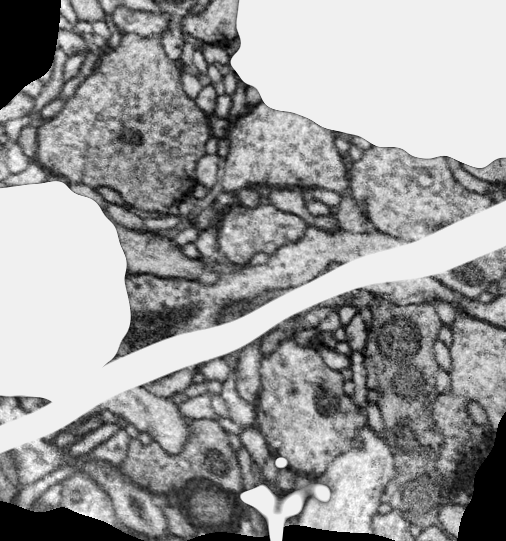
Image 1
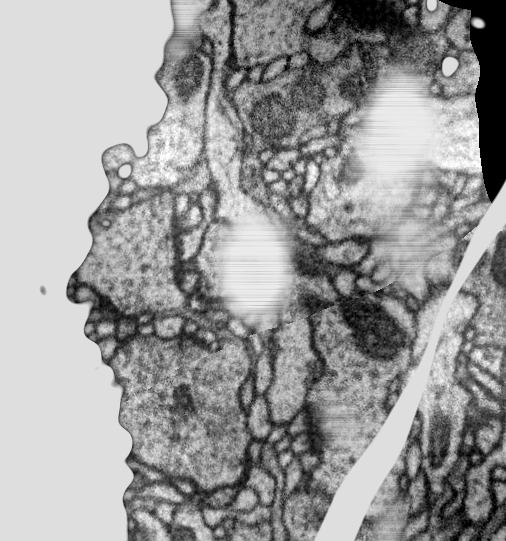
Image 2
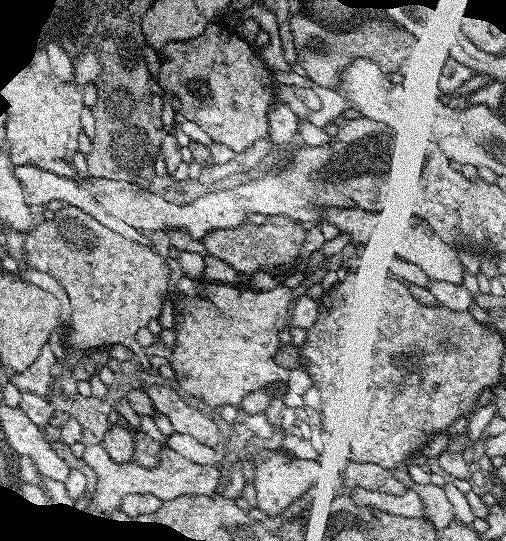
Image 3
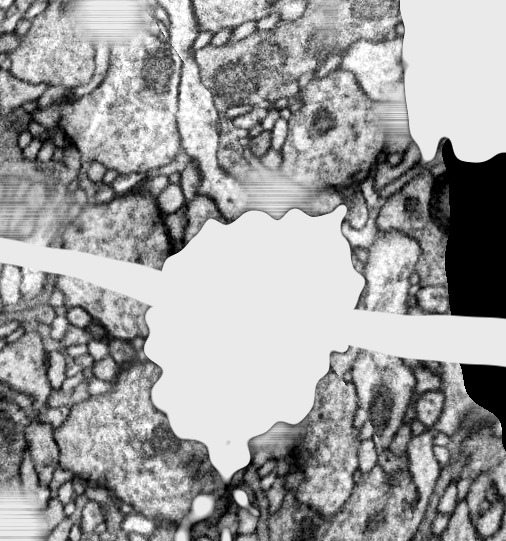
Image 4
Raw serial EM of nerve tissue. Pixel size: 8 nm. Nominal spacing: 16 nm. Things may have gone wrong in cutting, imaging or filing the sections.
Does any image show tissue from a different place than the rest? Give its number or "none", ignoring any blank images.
none

